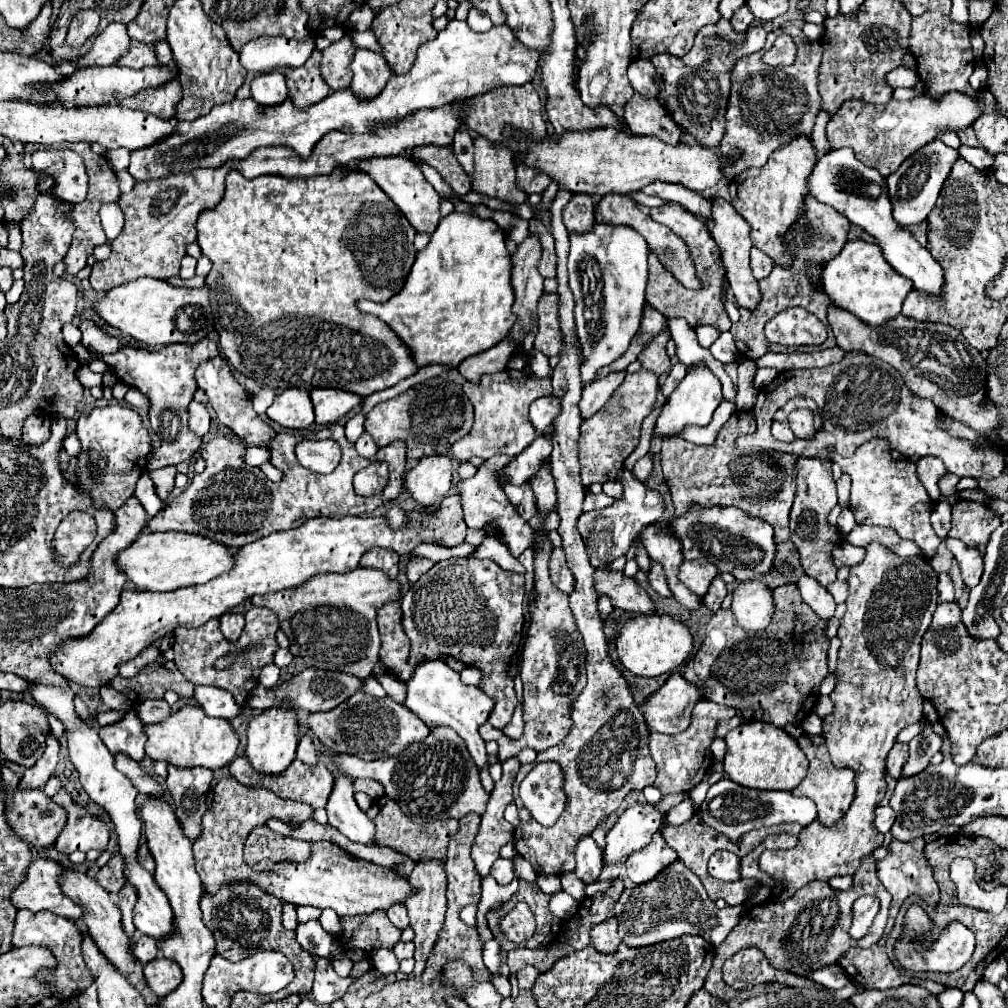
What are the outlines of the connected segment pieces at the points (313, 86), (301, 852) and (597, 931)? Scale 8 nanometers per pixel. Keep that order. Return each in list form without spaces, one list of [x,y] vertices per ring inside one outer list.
[[[315,49],[305,65],[295,67],[295,69],[293,67],[285,69],[289,97],[293,99],[295,107],[299,107],[299,109],[309,107],[317,101],[323,101],[331,93],[329,85],[321,77],[319,63],[321,63],[321,51]]]
[[[267,825],[255,827],[245,843],[245,863],[253,871],[269,871],[275,863],[305,863],[311,857],[311,843],[277,837]]]
[[[615,919],[603,921],[603,923],[593,927],[593,931],[591,931],[591,945],[597,951],[615,953],[619,943],[621,943],[621,939],[619,939],[619,933],[617,933],[617,921]]]

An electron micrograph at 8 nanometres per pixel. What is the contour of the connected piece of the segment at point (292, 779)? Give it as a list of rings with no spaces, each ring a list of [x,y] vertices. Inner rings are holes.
[[[295,759],[283,773],[267,775],[261,785],[269,787],[279,797],[323,807],[333,789],[333,773],[323,763],[309,767]]]

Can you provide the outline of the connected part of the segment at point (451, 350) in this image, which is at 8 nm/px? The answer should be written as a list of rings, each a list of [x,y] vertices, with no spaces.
[[[455,211],[455,213],[451,213],[451,215],[447,215],[447,217],[441,219],[437,231],[431,235],[429,245],[427,245],[423,251],[417,253],[417,261],[415,261],[415,265],[413,265],[413,269],[411,269],[411,273],[409,273],[409,277],[407,277],[403,289],[401,289],[395,297],[391,297],[387,303],[359,301],[357,307],[359,307],[361,313],[371,313],[371,315],[379,317],[381,321],[385,321],[385,323],[401,337],[401,341],[411,349],[411,353],[413,353],[417,365],[423,367],[423,365],[431,365],[431,363],[443,363],[443,365],[459,367],[459,363],[461,363],[463,359],[467,359],[467,357],[471,357],[471,355],[477,355],[477,353],[481,353],[481,351],[487,351],[487,349],[491,349],[493,345],[497,345],[501,339],[505,339],[507,333],[509,333],[509,329],[511,329],[513,323],[517,321],[517,315],[511,311],[511,307],[513,307],[511,269],[513,269],[513,267],[511,267],[511,253],[509,253],[509,249],[507,249],[507,239],[505,239],[503,229],[501,229],[493,219],[481,219],[479,215],[469,213],[469,211],[467,211],[467,213],[457,213],[457,211]]]

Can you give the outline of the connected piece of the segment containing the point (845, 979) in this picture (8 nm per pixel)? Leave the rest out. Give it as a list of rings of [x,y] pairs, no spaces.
[[[829,965],[825,969],[817,969],[813,973],[803,973],[805,979],[811,979],[827,989],[841,989],[849,983],[849,975],[839,965]]]

